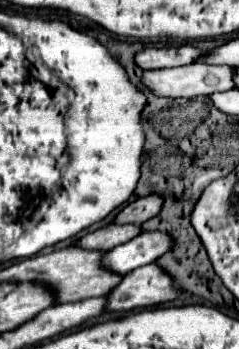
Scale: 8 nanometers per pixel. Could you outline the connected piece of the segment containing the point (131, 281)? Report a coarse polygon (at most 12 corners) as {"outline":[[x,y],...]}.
{"outline":[[147,264],[121,278],[103,312],[131,312],[175,300],[169,274]]}

